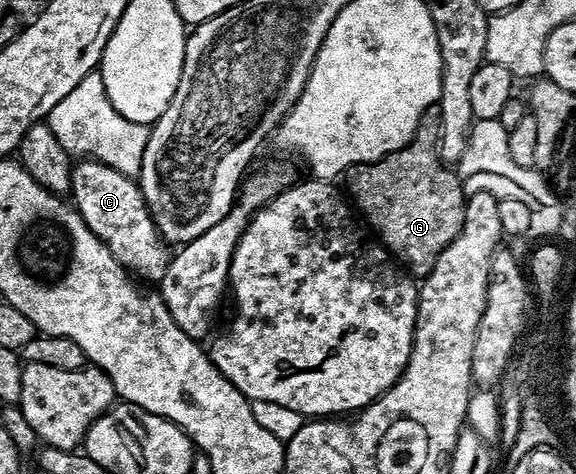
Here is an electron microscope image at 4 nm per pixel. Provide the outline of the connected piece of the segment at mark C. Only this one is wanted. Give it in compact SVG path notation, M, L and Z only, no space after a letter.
M80 160L72 168L70 201L82 220L86 220L86 228L110 248L110 256L114 256L129 274L148 284L158 284L162 276L166 276L170 246L158 232L146 208L137 179L127 178L118 172L118 168L110 168L101 162Z

